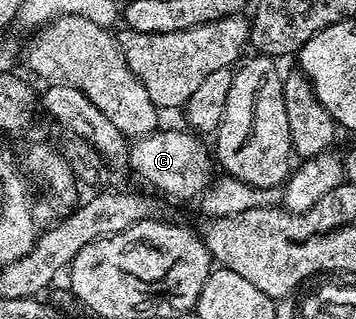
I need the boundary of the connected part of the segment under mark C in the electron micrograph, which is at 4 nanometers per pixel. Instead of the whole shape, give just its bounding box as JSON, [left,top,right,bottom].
[128,128,214,200]

